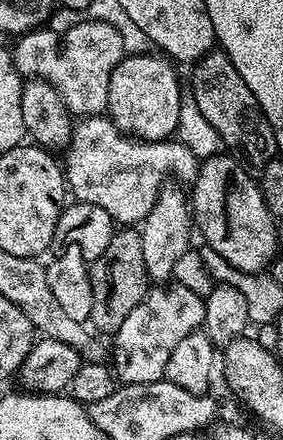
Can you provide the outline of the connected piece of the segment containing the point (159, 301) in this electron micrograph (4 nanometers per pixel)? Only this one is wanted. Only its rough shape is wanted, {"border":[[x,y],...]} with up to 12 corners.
{"border":[[157,285],[112,336],[122,384],[165,379],[205,299]]}

